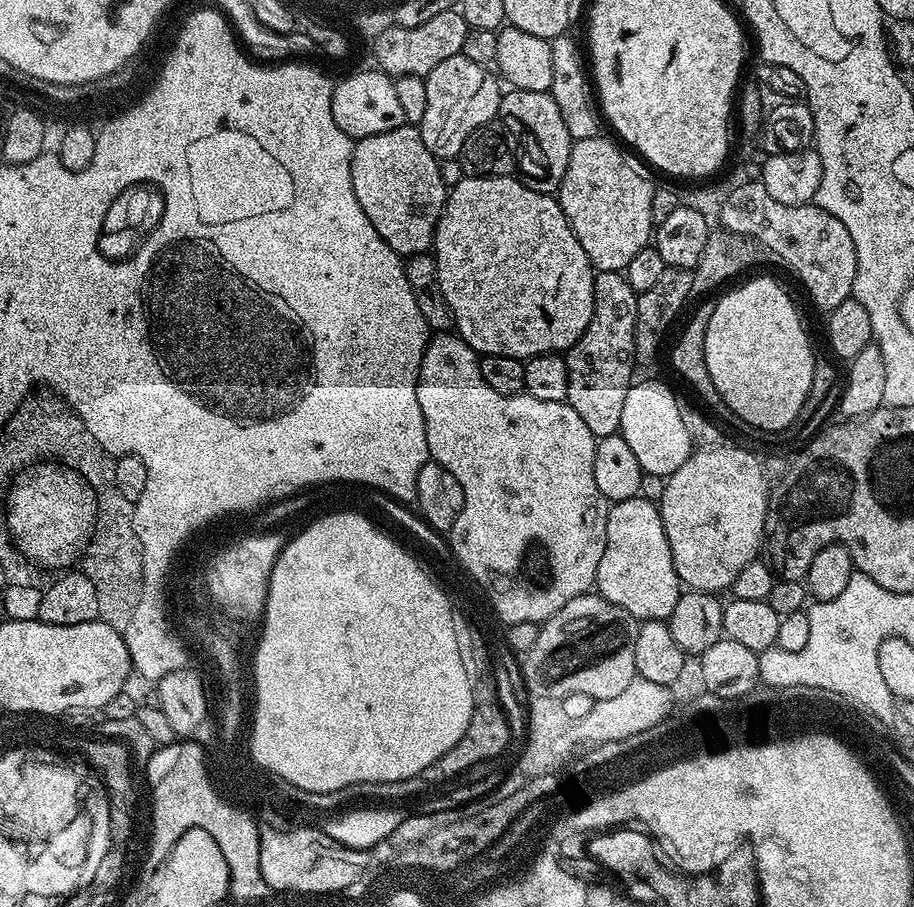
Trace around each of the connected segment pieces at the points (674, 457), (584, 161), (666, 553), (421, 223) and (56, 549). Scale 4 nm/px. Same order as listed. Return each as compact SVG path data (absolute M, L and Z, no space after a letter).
M644 380L633 383L632 389L626 394L626 402L622 402L622 422L619 436L626 438L630 450L638 458L638 466L650 476L670 477L686 458L691 456L694 445L690 438L690 430L686 430L686 422L682 422L681 401L660 380Z
M601 134L573 143L558 199L593 269L623 272L630 258L634 258L638 250L649 247L653 239L654 181L648 177L649 165L639 155L629 154L615 139L607 140L606 136Z
M638 495L629 500L615 501L615 503L609 507L608 517L606 518L606 550L602 550L602 562L598 562L594 588L599 596L606 598L606 602L614 602L614 606L622 606L622 610L626 610L638 622L646 620L667 621L668 616L674 614L674 605L678 603L678 598L682 591L682 585L678 578L678 574L674 570L674 558L670 554L670 542L666 542L666 530L662 526L660 509L657 505L651 504L648 500L643 500L643 498Z
M407 122L394 130L386 130L386 134L370 134L352 145L350 174L354 182L354 194L358 194L358 206L362 206L366 218L370 218L370 226L382 234L382 242L386 242L386 246L390 246L390 250L402 258L419 256L432 247L438 218L450 191L449 185L442 182L440 166L441 161L430 154L430 150L426 150L426 142L422 142L419 127Z
M32 468L32 472L20 476L16 492L12 492L12 502L12 533L15 533L20 548L24 548L34 562L42 562L49 570L62 570L68 560L84 548L84 540L88 540L88 532L92 529L92 492L84 488L80 476L64 472L64 468Z

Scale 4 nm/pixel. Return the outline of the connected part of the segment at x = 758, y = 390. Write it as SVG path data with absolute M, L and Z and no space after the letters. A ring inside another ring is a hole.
M748 280L715 303L706 329L706 367L726 406L752 430L778 432L793 427L802 416L807 394L814 389L812 379L818 363L817 357L812 357L812 344L795 302L782 285L772 280Z

